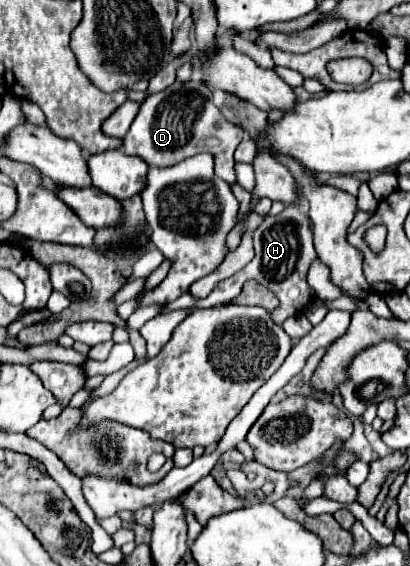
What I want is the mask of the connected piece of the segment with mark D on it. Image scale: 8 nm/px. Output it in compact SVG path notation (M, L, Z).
M175 81L165 91L147 97L123 141L127 155L141 157L149 167L169 167L181 163L197 153L211 153L214 157L215 175L233 185L235 161L233 151L241 143L245 131L225 119L223 111L213 105L213 91L201 81Z

